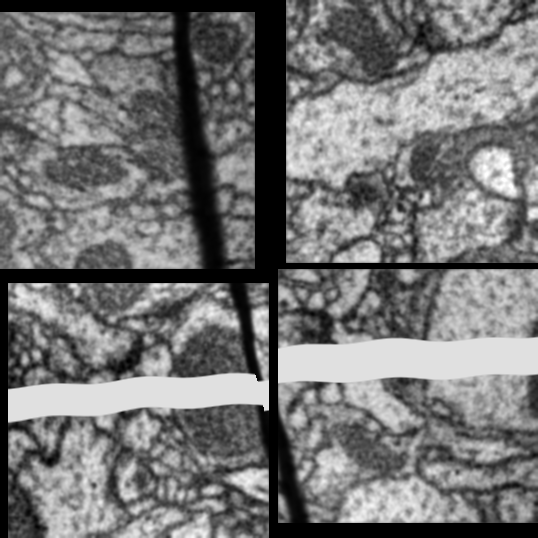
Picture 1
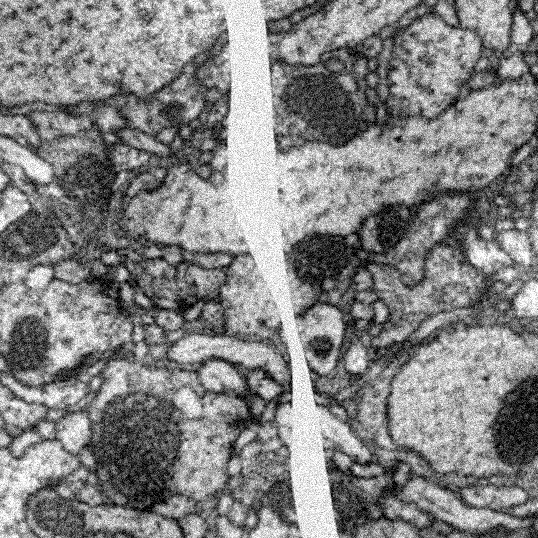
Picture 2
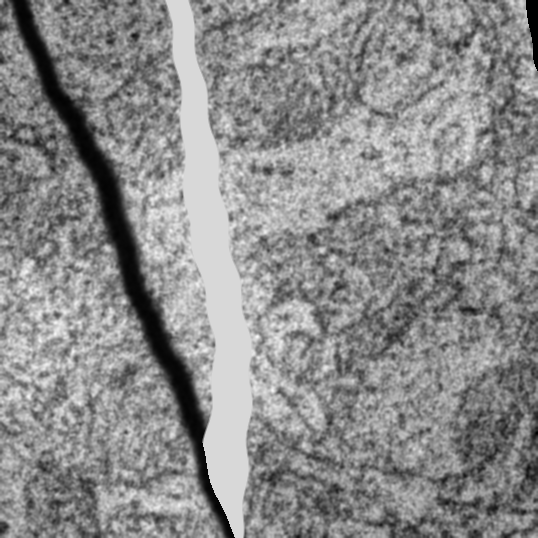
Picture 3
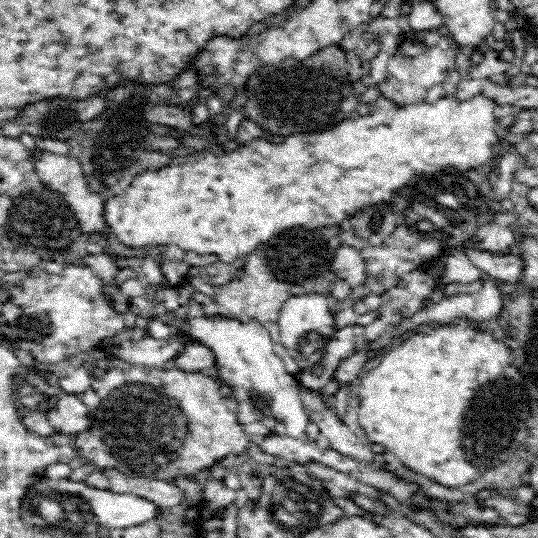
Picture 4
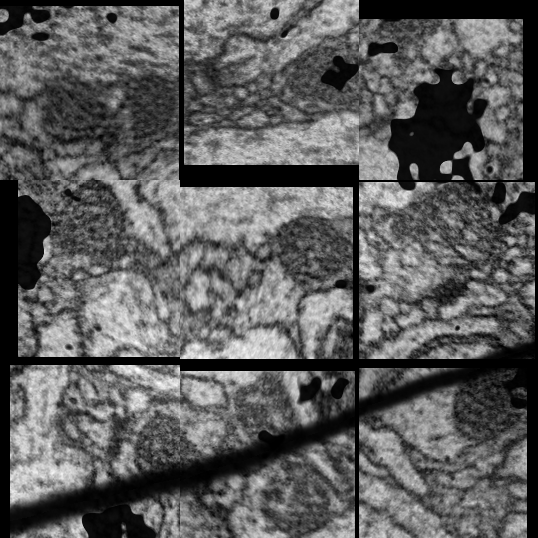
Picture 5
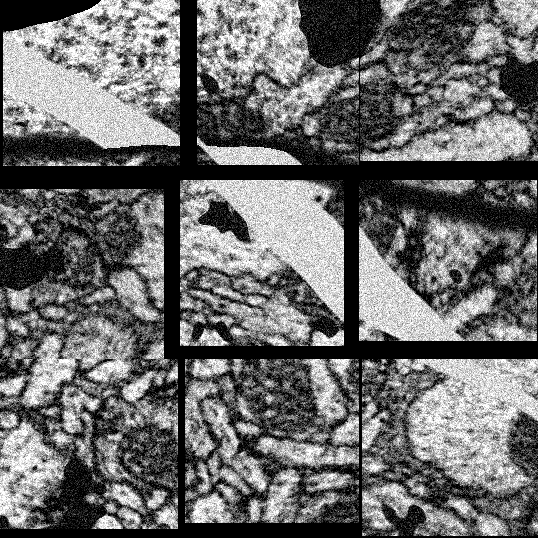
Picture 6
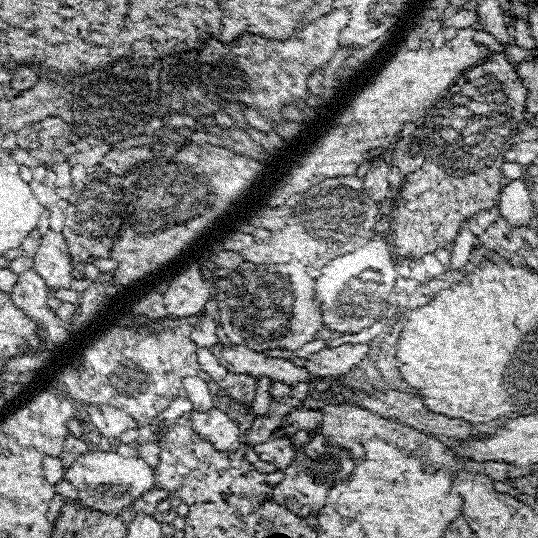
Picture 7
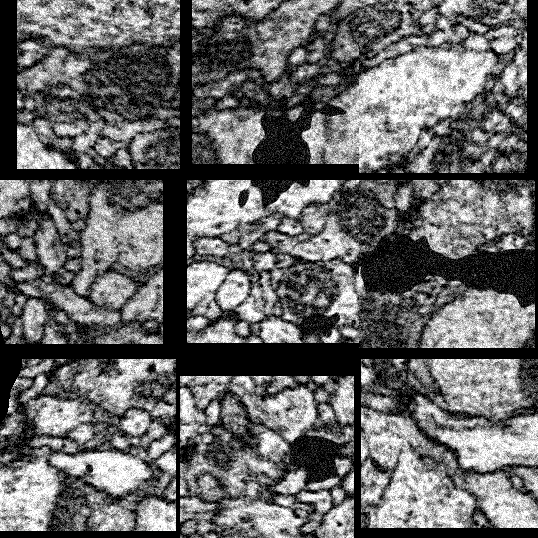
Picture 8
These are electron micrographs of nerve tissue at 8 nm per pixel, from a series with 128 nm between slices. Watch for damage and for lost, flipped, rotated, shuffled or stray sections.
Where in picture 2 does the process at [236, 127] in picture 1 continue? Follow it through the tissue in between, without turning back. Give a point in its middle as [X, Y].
[150, 181]

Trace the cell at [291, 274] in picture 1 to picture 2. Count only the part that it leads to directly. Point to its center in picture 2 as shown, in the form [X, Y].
[255, 353]

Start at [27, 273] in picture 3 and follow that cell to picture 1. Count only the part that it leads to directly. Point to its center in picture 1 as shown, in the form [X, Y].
[159, 193]

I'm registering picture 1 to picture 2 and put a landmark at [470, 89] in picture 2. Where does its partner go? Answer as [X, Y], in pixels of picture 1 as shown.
[521, 12]

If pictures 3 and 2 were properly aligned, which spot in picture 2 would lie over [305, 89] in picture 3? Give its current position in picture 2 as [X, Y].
[344, 88]

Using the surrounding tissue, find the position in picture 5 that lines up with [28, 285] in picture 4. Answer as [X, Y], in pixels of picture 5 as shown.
[77, 290]

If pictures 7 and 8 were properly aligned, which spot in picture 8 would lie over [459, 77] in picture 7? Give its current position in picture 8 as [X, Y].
[495, 85]

